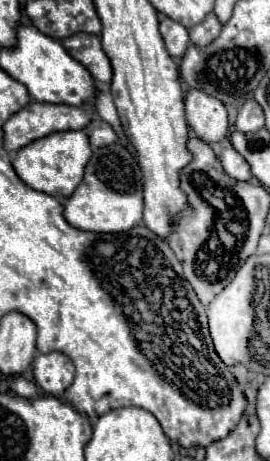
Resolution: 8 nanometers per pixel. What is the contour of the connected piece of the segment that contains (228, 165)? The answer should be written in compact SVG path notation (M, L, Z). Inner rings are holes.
M232 147L224 149L220 153L220 161L222 161L224 171L232 179L236 179L236 181L248 181L252 177L252 173L248 171L248 163L244 163L244 157L236 149L232 149Z

